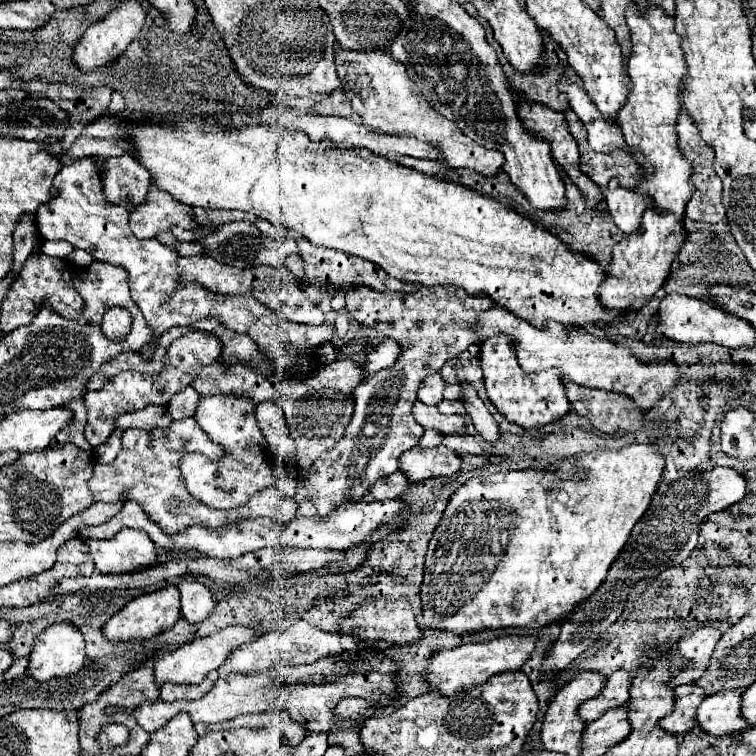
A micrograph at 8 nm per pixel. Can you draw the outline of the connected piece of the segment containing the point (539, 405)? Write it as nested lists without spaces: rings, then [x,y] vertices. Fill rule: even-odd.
[[[494,336],[488,338],[480,346],[480,366],[484,372],[484,384],[488,400],[502,412],[510,422],[516,422],[524,426],[526,430],[540,428],[552,420],[558,420],[570,410],[564,384],[562,384],[562,372],[560,370],[544,370],[538,374],[528,374],[518,366],[518,358],[514,358],[514,342],[510,338]]]

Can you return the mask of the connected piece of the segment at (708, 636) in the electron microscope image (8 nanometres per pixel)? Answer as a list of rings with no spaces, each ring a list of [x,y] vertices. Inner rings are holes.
[[[698,628],[692,636],[680,638],[676,642],[676,652],[682,656],[682,660],[686,662],[684,670],[676,674],[676,678],[670,678],[670,686],[678,686],[678,684],[692,684],[694,680],[698,680],[704,672],[704,668],[710,664],[710,656],[714,652],[716,642],[720,640],[722,632],[718,632],[716,628]]]

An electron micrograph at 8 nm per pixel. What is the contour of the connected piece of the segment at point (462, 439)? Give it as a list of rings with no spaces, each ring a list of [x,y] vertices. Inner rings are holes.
[[[464,430],[464,436],[452,436],[452,434],[446,434],[444,444],[446,444],[450,450],[458,452],[458,454],[462,454],[462,452],[467,452],[473,455],[483,454],[483,450],[479,443],[475,438],[472,438],[466,430]]]

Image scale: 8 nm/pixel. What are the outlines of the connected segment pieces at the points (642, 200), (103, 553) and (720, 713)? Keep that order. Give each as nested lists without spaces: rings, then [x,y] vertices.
[[[614,180],[608,182],[604,200],[612,220],[624,234],[632,234],[634,230],[638,230],[642,212],[650,206],[650,198],[646,198],[646,194],[626,190]]]
[[[122,528],[110,540],[88,540],[88,546],[100,574],[138,572],[158,562],[154,542],[134,528]]]
[[[724,690],[712,696],[706,696],[698,706],[696,722],[706,734],[724,736],[728,732],[738,732],[746,728],[746,722],[740,716],[740,694],[742,690]]]

